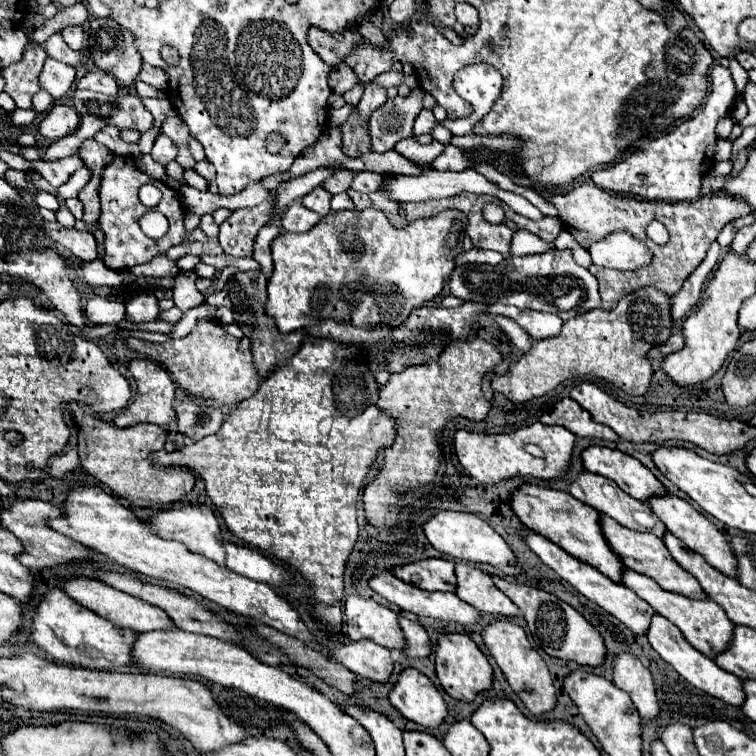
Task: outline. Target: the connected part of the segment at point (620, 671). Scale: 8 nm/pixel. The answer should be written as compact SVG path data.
M619 654L613 666L613 682L619 690L627 692L637 706L643 720L657 718L659 702L651 672L631 654Z

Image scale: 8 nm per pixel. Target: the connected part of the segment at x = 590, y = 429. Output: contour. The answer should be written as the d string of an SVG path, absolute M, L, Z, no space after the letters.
M571 398L557 402L549 414L541 416L541 422L543 424L559 424L559 426L567 428L569 432L573 432L575 436L581 436L581 438L601 438L601 440L613 440L613 442L619 440L609 426L593 422L589 412L585 412Z

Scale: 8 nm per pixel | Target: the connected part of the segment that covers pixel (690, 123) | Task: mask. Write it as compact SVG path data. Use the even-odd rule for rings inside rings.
M713 66L711 68L711 94L691 118L681 122L671 134L647 142L635 154L611 168L599 168L591 174L595 186L629 196L641 196L641 200L663 200L663 202L685 202L697 200L703 176L713 166L713 148L715 148L715 124L719 118L729 116L735 102L735 84L729 68Z

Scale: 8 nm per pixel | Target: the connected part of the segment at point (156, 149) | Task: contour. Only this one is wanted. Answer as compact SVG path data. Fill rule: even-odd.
M159 134L157 140L155 140L155 144L153 144L151 156L153 156L153 160L157 160L161 164L169 164L177 156L177 146L173 144L173 140L169 136Z

